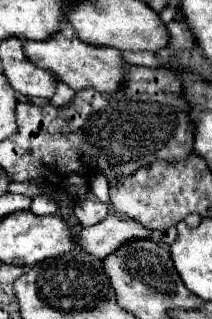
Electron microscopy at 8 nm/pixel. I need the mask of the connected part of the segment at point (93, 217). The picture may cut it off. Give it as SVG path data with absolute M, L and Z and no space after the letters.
M92 194L86 198L86 201L76 203L74 213L76 213L80 225L94 225L107 216L108 209L107 205Z

